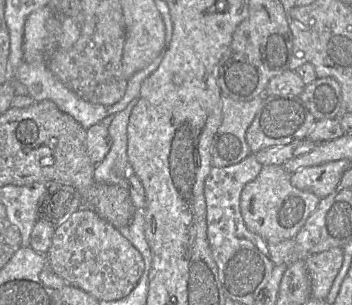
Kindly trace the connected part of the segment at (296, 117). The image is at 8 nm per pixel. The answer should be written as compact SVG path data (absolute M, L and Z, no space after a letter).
M263 95L255 118L247 129L246 140L252 154L269 147L278 147L305 139L315 125L316 119L299 96Z

